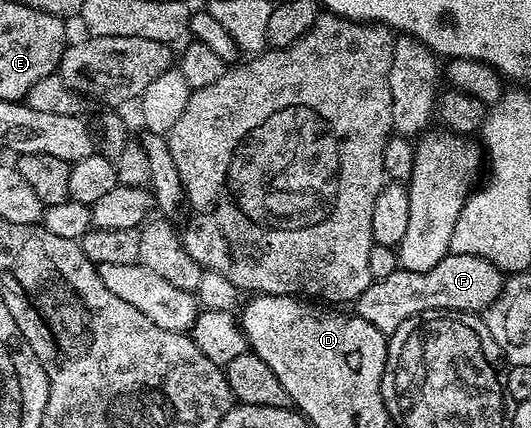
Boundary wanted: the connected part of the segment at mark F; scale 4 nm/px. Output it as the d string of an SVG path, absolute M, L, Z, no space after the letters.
M456 252L449 254L433 270L424 272L404 272L398 270L384 280L375 280L354 301L354 315L373 322L377 330L390 334L409 318L425 310L453 310L454 312L482 313L501 294L504 273L480 256L469 256Z

